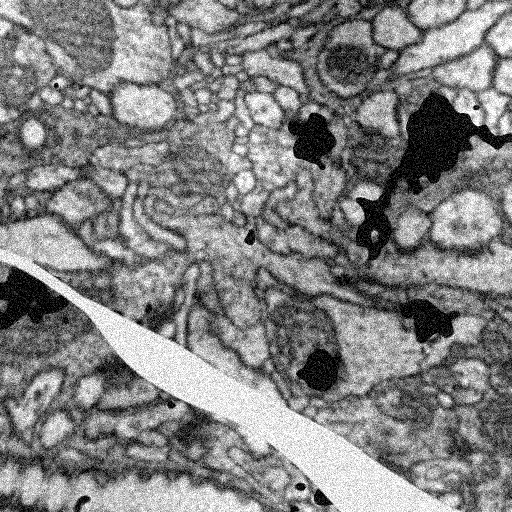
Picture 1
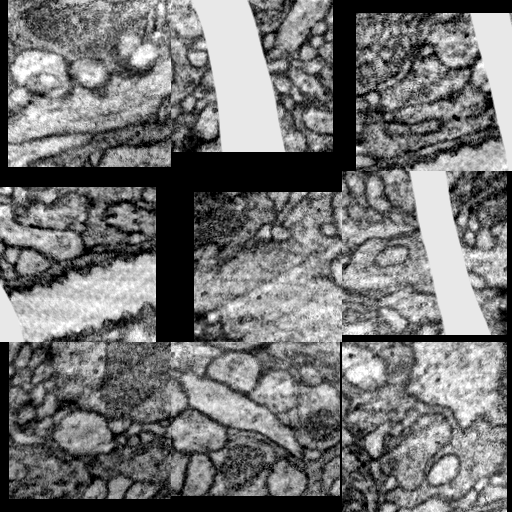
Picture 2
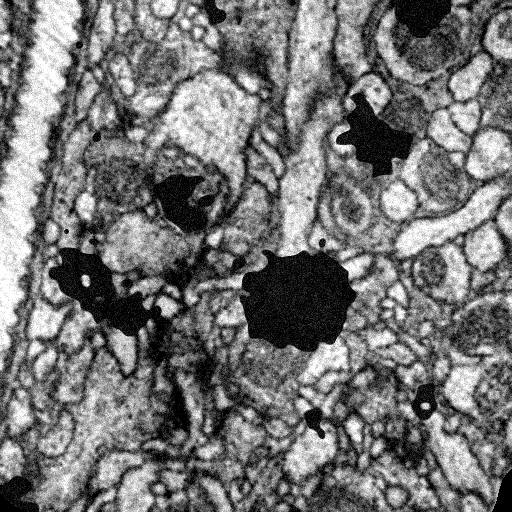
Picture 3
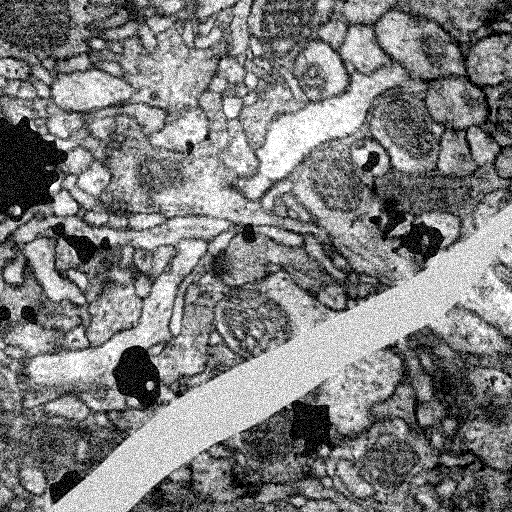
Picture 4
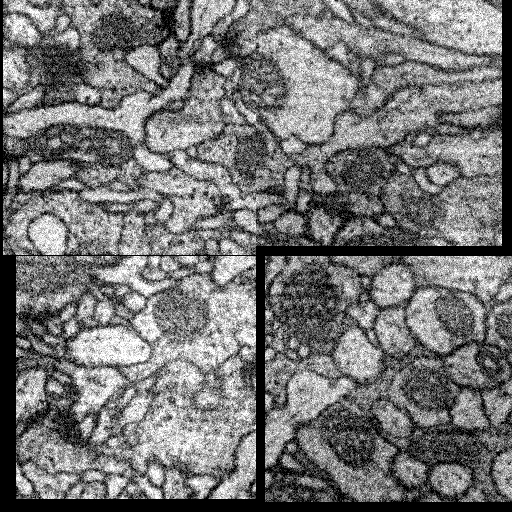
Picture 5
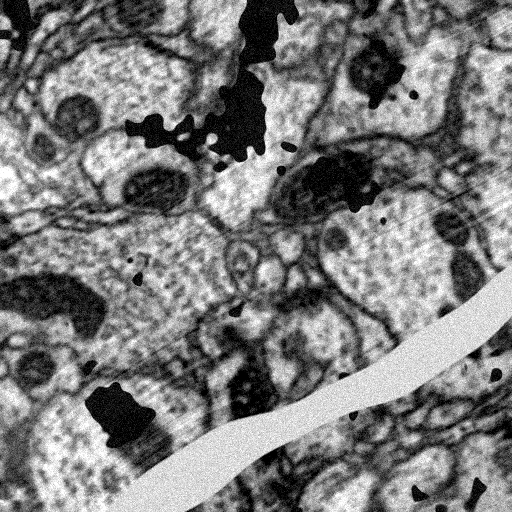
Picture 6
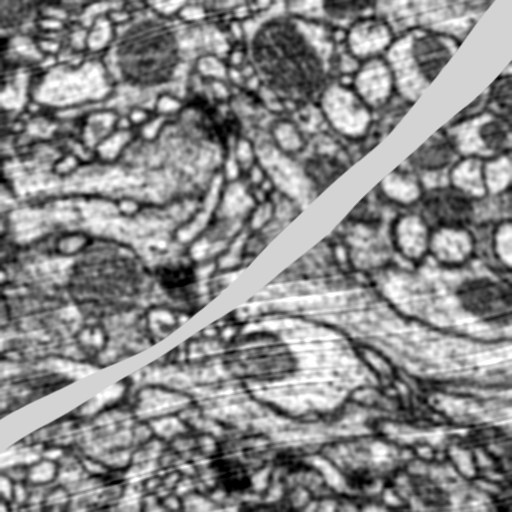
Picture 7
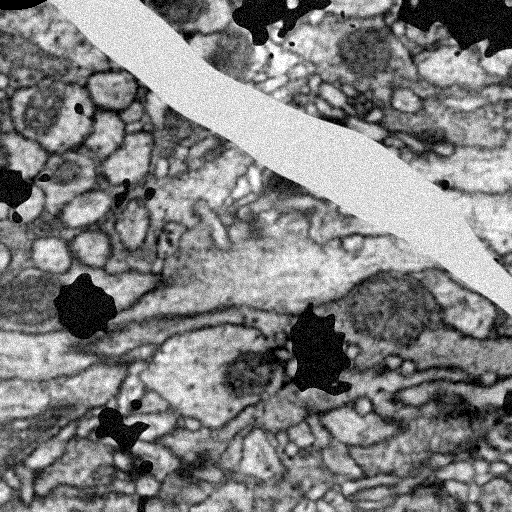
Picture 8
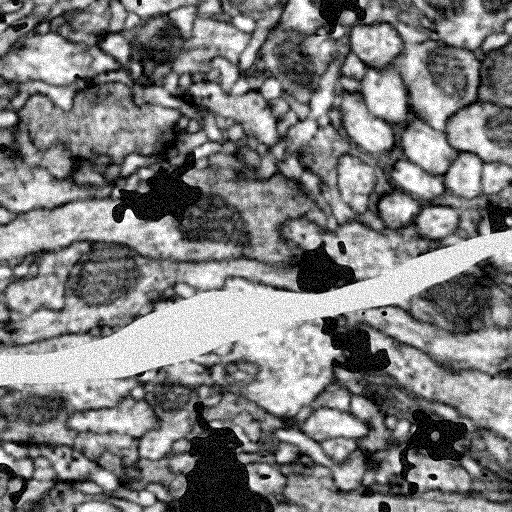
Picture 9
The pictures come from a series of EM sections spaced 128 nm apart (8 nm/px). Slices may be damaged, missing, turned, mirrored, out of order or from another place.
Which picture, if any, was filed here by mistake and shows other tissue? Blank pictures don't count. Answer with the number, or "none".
6

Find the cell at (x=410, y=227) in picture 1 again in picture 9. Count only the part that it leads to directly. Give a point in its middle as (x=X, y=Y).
(x=395, y=209)

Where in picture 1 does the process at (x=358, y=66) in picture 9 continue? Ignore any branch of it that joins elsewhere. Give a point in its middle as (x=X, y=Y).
(x=346, y=8)

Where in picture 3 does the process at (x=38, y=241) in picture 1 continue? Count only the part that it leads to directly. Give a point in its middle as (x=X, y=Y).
(x=133, y=501)

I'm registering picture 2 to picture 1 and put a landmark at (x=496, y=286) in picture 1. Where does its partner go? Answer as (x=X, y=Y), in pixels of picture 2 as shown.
(x=22, y=132)

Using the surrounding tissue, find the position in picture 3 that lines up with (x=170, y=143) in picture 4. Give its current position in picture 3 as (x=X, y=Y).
(x=304, y=368)

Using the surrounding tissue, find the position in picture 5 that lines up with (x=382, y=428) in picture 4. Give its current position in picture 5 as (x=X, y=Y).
(x=355, y=140)

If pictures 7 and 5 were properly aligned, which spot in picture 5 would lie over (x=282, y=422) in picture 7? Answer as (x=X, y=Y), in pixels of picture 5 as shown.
(x=267, y=151)

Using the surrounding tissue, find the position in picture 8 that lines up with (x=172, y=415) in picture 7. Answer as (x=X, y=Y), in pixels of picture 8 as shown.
(x=325, y=435)

